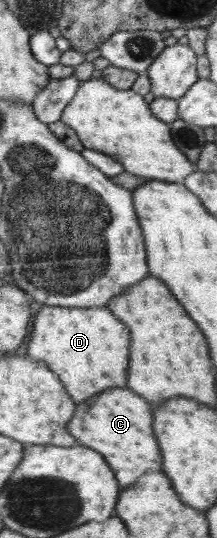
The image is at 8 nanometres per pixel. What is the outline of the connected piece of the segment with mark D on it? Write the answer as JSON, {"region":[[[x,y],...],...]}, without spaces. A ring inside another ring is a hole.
{"region":[[[43,305],[34,322],[33,335],[28,348],[32,358],[45,360],[53,371],[59,373],[77,404],[98,396],[109,388],[128,387],[129,359],[131,357],[131,332],[125,323],[121,323],[110,307],[83,308],[76,306],[61,307]]]}

